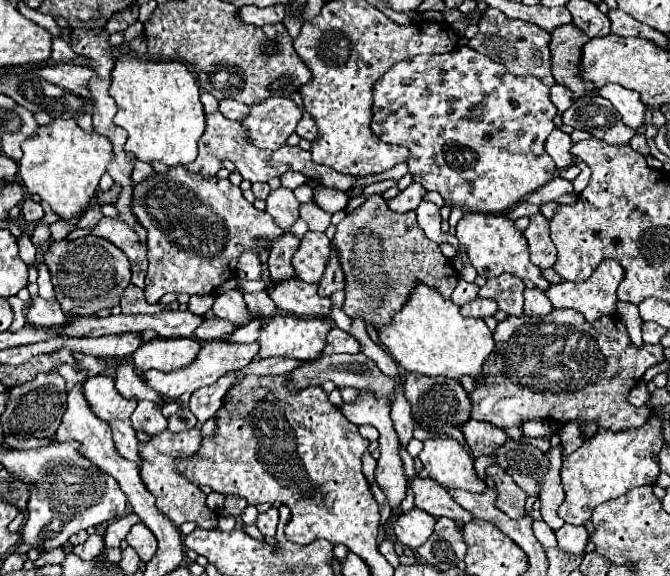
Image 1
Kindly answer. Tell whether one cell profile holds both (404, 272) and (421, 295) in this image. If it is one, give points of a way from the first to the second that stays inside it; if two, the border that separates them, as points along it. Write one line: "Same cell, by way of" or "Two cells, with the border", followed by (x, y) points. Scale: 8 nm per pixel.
Two cells, with the border (399, 312), (402, 306), (406, 305), (411, 289), (420, 282), (425, 282), (428, 286), (435, 288), (444, 298), (449, 299)

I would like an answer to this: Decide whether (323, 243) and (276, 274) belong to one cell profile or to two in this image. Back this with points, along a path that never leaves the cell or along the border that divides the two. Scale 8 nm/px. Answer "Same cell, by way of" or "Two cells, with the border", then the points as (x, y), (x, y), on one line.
Two cells, with the border (295, 277), (294, 267), (291, 261), (292, 256), (294, 256), (296, 250), (299, 248), (299, 245), (301, 244), (301, 239)

